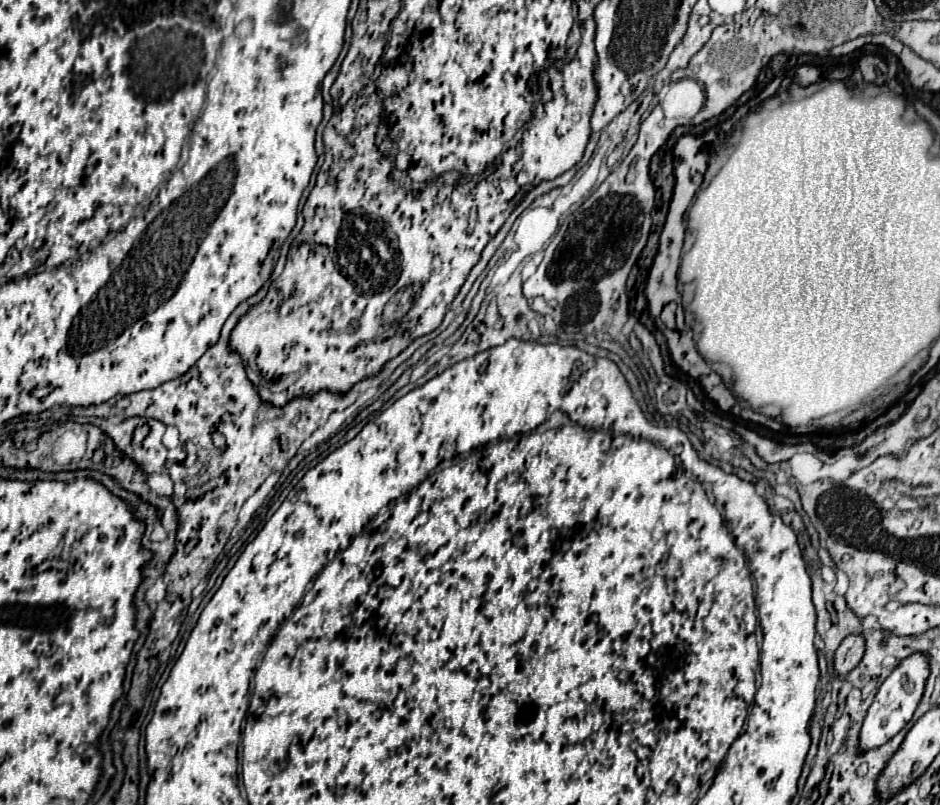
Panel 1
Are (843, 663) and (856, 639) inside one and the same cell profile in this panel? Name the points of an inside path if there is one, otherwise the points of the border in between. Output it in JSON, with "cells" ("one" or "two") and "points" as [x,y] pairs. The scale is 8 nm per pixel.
{"cells":"one","points":[[845,665],[851,653]]}

